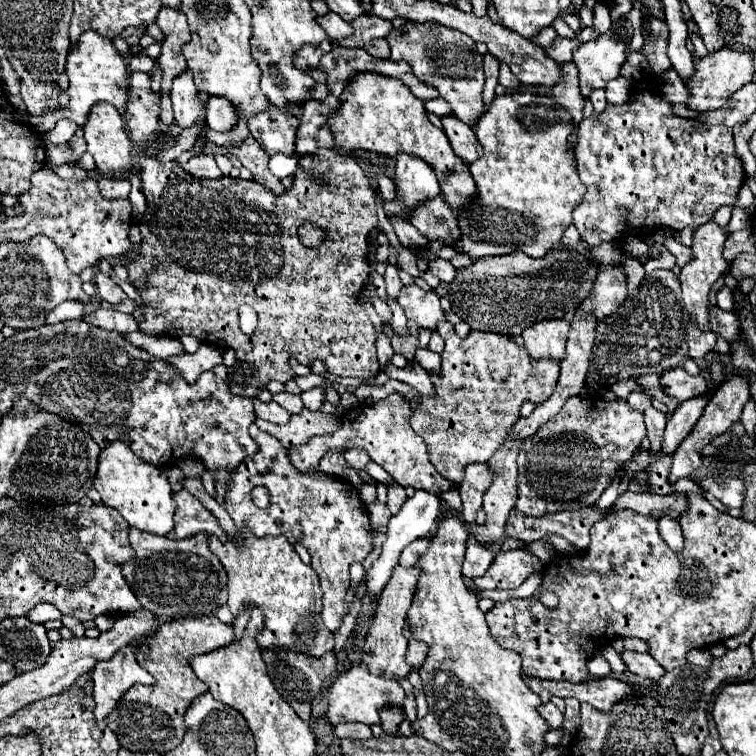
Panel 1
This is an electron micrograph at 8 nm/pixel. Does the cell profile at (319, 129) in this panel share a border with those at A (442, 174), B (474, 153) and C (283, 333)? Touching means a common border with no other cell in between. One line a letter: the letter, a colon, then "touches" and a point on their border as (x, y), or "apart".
A: touches (328, 123)
B: apart
C: touches (316, 151)

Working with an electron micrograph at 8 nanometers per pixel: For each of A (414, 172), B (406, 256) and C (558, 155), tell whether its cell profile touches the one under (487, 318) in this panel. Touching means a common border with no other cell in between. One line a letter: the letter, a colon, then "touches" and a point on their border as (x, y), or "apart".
A: apart
B: apart
C: touches (516, 250)

